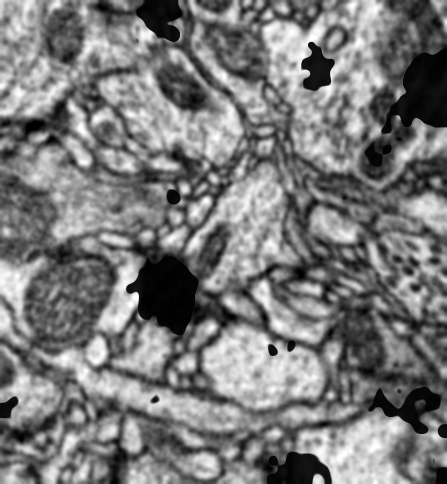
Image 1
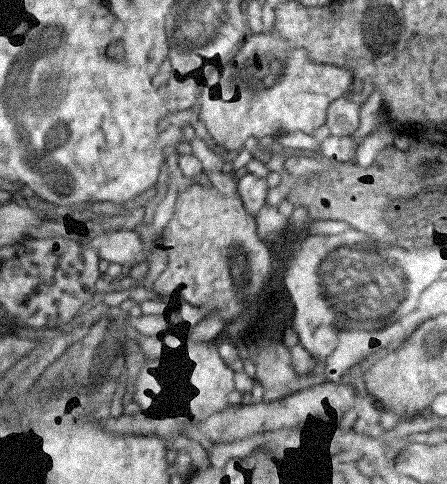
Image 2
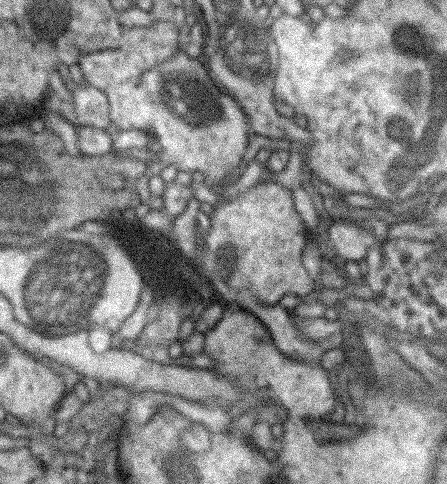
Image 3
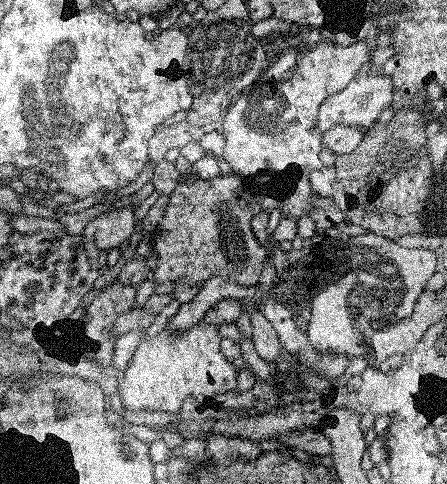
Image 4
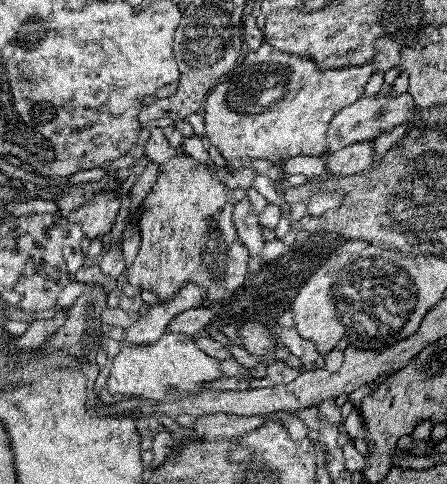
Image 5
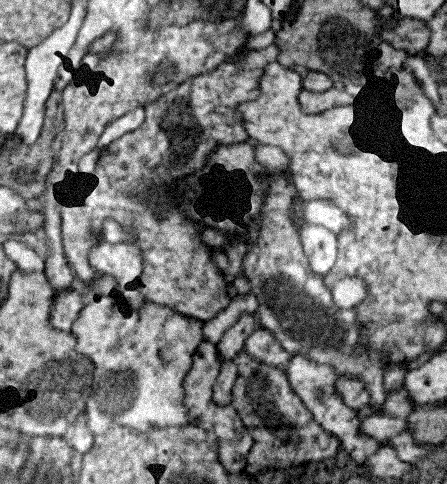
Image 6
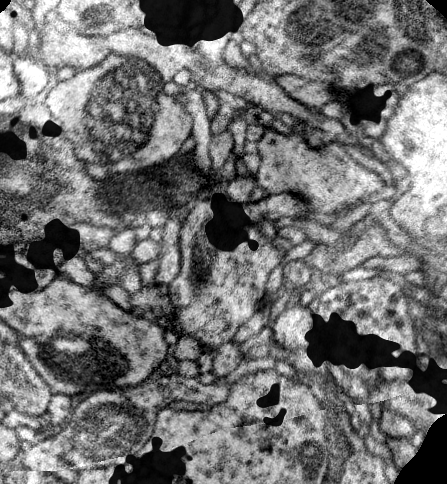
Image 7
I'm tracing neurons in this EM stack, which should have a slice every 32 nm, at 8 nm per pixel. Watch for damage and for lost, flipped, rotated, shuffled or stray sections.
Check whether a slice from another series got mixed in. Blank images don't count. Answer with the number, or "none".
6

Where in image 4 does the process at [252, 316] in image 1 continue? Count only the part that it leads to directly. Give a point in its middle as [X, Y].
[228, 311]

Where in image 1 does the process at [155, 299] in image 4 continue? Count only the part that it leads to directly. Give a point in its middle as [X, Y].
[304, 287]

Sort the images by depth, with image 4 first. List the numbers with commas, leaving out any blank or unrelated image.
4, 7, 5, 3, 2, 1

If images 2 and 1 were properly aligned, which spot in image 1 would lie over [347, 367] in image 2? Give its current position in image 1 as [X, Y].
[77, 382]

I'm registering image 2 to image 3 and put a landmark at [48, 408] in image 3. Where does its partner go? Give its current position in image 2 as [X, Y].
[385, 404]

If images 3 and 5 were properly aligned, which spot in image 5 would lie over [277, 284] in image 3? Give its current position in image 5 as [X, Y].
[160, 279]

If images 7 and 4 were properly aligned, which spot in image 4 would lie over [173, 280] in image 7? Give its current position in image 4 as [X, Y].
[253, 219]

